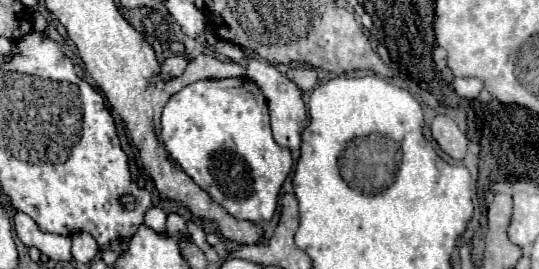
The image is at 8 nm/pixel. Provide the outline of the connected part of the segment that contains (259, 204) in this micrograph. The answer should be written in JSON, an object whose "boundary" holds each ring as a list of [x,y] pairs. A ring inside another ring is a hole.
{"boundary":[[[220,78],[220,80],[202,80],[184,86],[176,92],[162,112],[160,124],[160,140],[172,160],[196,182],[204,188],[210,198],[220,204],[228,214],[238,220],[248,220],[254,224],[266,222],[276,212],[278,192],[282,182],[292,170],[292,156],[288,148],[282,148],[274,142],[270,132],[270,116],[266,98],[246,78]]]}

